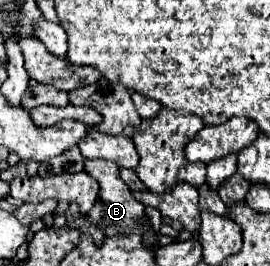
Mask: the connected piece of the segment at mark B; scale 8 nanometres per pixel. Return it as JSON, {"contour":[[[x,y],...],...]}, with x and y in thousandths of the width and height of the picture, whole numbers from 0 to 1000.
{"contour":[[[333,598],[333,605],[311,613],[311,643],[333,650],[333,658],[370,688],[363,748],[356,748],[341,793],[326,801],[333,831],[348,831],[348,838],[385,868],[385,883],[489,876],[489,868],[504,861],[511,823],[519,823],[519,816],[541,816],[541,801],[533,801],[533,771],[489,741],[489,718],[481,718],[474,695],[444,673],[444,635],[437,635],[437,620],[422,620],[422,605],[393,605],[393,598]]]}

